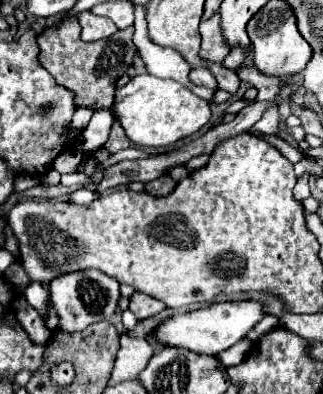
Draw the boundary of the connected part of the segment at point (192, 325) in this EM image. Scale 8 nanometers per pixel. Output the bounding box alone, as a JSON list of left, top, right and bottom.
[153,302,265,356]

